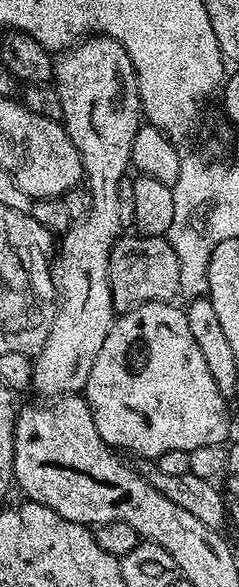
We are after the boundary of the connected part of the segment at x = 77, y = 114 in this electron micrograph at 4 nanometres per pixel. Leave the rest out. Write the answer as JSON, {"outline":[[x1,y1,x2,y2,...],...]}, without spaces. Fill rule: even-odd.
{"outline":[[86,37,76,45,60,52,56,56,53,65,52,82,59,93,59,101,63,101,63,117,60,122,63,124,65,131,71,137,71,141,75,145,75,149,81,158,81,164,85,170,83,179,87,184,87,190,91,197,91,213,87,213,85,219,79,219,74,222,73,226,60,236,59,246,55,251,55,258,52,260,53,278,57,284,57,316,53,322,51,333,47,333,47,341,43,345,43,349,37,352,33,361,33,385,32,390,38,391,38,396,44,397,46,400,52,401,62,395,76,395,84,392,87,385,87,377,91,377,91,365,95,365,95,357,99,357,99,349,103,349,103,341,107,341,107,333,113,328,115,318,115,310,112,301,112,289,108,279,108,263,111,257,112,249,116,245,118,239,123,235,123,225,119,221,119,181,127,178,131,171,131,145,135,145,135,133,143,125,143,116,141,113,141,98,139,97,139,89,137,88,137,74,133,71,133,62,127,53,127,49,119,41,107,39,104,37]]}

